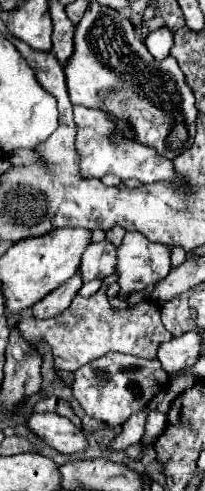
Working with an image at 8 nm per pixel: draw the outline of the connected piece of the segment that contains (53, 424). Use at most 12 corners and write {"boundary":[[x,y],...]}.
{"boundary":[[30,413],[28,431],[50,449],[86,447],[82,429],[56,413]]}

